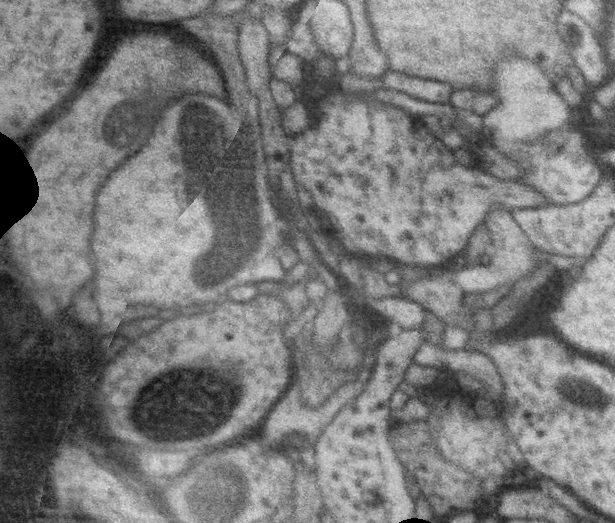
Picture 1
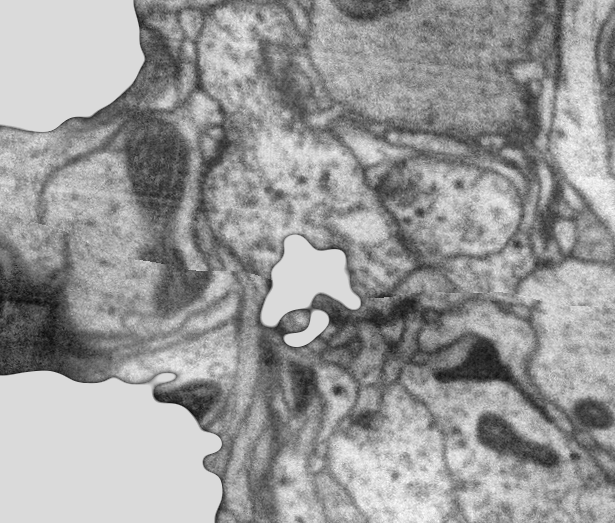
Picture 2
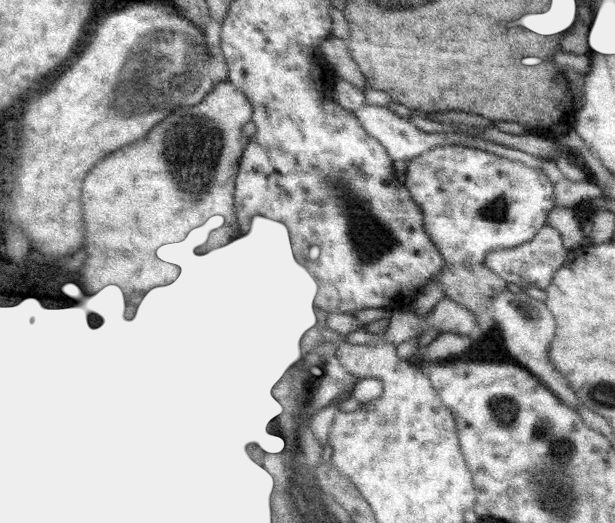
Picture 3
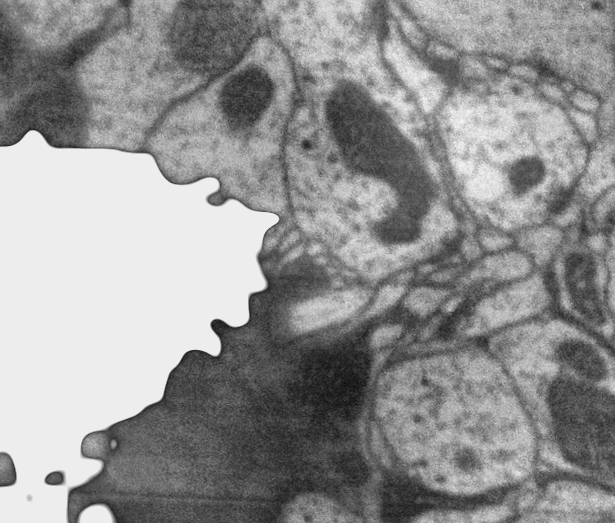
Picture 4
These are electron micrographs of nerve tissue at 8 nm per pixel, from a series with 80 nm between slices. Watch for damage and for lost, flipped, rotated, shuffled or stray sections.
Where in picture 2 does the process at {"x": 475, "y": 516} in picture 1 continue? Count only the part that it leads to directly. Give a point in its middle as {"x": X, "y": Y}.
{"x": 393, "y": 464}

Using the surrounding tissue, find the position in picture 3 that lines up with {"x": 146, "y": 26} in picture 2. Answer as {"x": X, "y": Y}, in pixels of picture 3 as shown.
{"x": 174, "y": 22}

